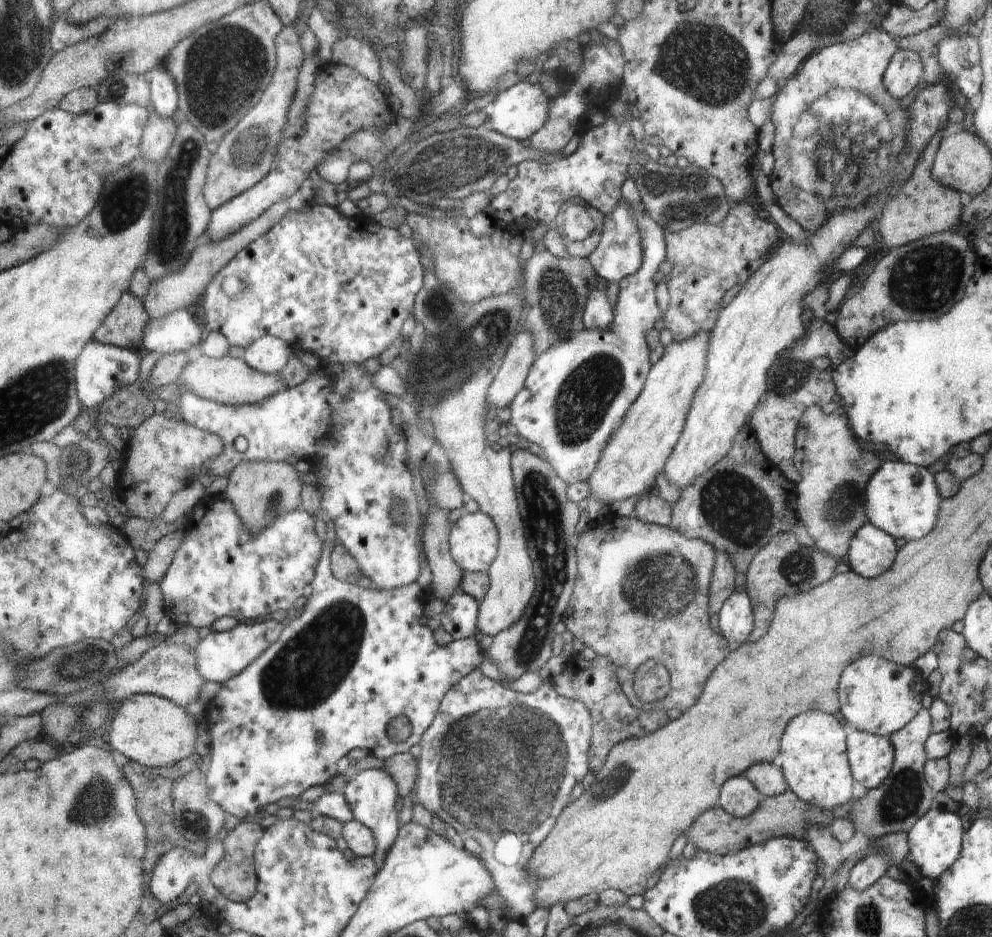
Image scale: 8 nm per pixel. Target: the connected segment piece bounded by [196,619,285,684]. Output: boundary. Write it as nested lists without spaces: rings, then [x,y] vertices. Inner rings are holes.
[[[274,619],[256,622],[256,624],[239,624],[229,631],[213,631],[196,647],[199,656],[200,672],[207,681],[224,684],[230,679],[236,678],[249,667],[260,655],[264,654],[273,642],[284,630],[284,625]]]

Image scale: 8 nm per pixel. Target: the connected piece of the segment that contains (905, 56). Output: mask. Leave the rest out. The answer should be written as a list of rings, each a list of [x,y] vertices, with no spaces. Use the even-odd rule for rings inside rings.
[[[899,48],[884,74],[884,84],[888,92],[899,101],[921,82],[922,73],[920,55],[909,49]]]

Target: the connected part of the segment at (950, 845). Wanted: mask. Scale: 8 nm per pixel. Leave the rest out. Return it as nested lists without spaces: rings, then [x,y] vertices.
[[[942,807],[931,809],[926,811],[926,814],[921,816],[915,826],[907,832],[908,853],[912,854],[912,860],[920,868],[923,877],[936,880],[960,858],[965,835],[962,820],[956,814]]]

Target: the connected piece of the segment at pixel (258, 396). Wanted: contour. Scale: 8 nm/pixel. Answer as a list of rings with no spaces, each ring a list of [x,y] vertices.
[[[201,351],[195,353],[188,363],[181,381],[202,398],[234,406],[265,402],[266,399],[286,388],[281,377],[260,372],[243,358],[226,355],[224,358],[217,359]]]

